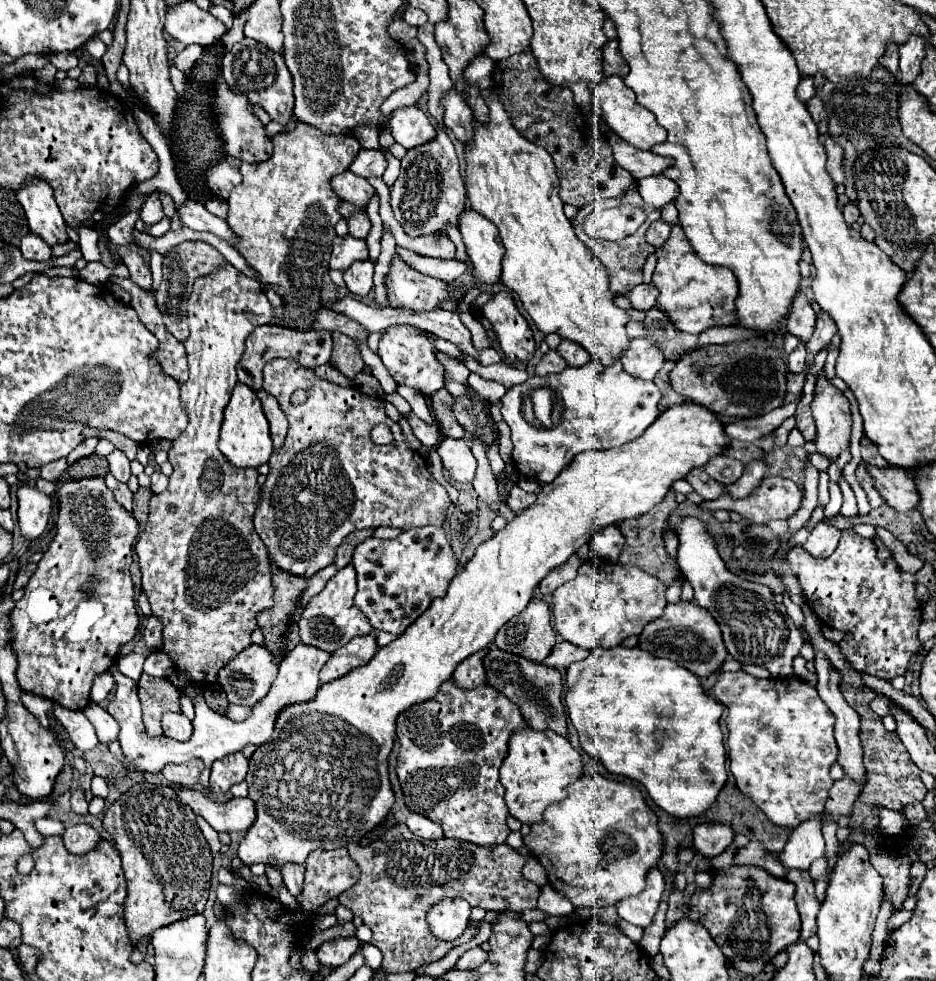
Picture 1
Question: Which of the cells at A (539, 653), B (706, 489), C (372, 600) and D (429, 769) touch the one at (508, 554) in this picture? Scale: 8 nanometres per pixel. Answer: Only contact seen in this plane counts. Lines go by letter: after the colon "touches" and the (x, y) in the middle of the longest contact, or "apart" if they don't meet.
A: touches (511, 618)
B: touches (691, 468)
C: touches (429, 604)
D: touches (417, 704)

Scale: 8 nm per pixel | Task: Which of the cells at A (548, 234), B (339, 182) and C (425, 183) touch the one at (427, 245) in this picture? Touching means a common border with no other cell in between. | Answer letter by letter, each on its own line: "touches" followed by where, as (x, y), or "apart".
A: apart
B: touches (371, 185)
C: touches (400, 224)

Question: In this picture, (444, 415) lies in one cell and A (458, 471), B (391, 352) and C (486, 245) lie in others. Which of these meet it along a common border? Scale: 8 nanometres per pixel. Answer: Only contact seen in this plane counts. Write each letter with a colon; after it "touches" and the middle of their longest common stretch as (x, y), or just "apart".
A: touches (454, 437)
B: touches (436, 391)
C: apart

